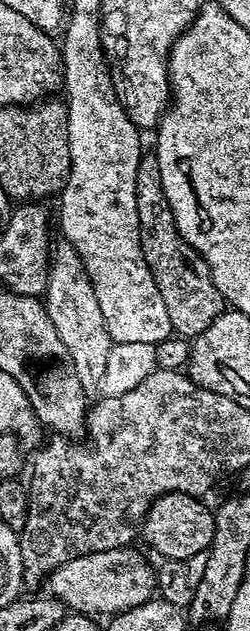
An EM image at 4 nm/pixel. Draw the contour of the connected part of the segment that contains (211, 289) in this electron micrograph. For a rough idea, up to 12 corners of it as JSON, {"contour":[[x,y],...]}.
{"contour":[[157,156],[136,167],[144,259],[170,328],[193,339],[224,312],[182,238]]}

